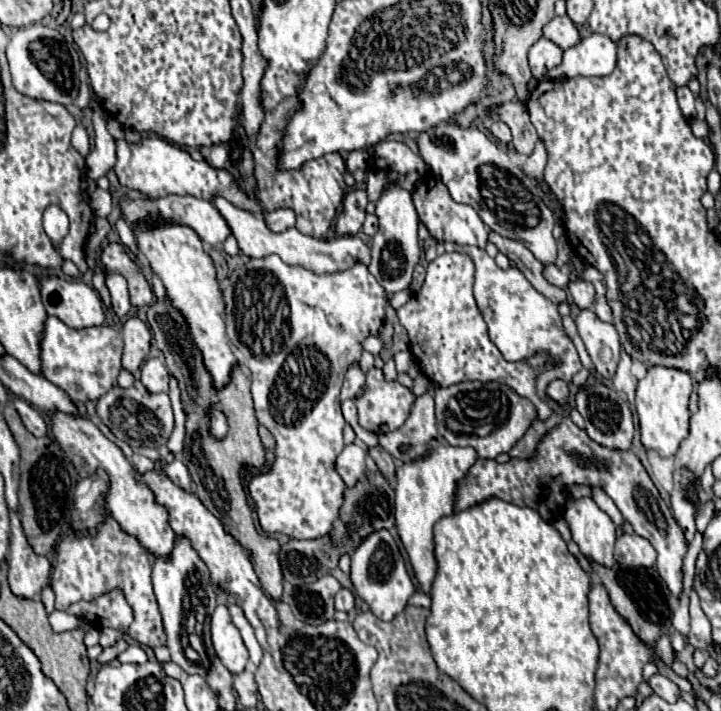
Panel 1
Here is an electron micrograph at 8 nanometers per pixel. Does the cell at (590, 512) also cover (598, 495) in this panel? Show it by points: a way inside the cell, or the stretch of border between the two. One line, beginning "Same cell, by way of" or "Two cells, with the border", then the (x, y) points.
Two cells, with the border (592, 496), (598, 507), (610, 516), (610, 519), (619, 529)

